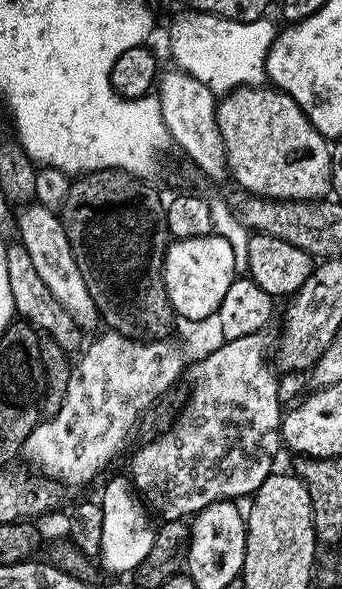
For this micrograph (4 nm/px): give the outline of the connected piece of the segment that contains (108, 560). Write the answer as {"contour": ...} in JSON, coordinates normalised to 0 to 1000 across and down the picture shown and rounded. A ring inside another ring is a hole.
{"contour":[[[377,806],[333,810],[304,829],[298,846],[298,927],[289,952],[322,971],[389,973],[415,949],[439,941],[456,912],[453,891],[418,847],[386,823]]]}

